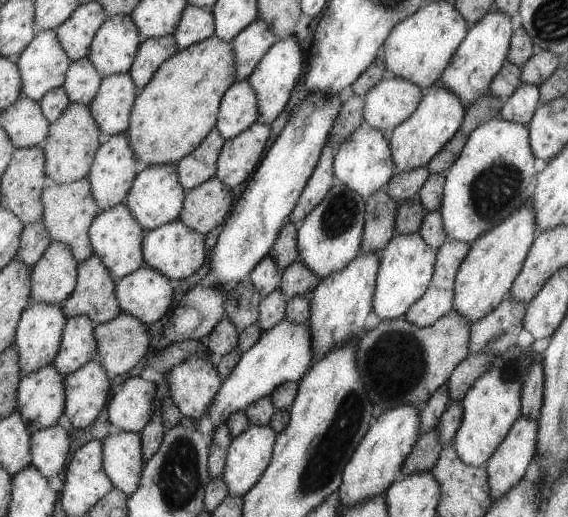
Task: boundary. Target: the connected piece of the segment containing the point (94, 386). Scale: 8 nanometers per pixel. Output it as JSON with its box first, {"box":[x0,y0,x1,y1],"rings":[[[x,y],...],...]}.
{"box":[65,360,109,428],"rings":[[[97,360],[88,362],[77,372],[65,377],[65,386],[68,394],[66,416],[76,428],[91,426],[109,402],[109,374],[105,367]]]}

